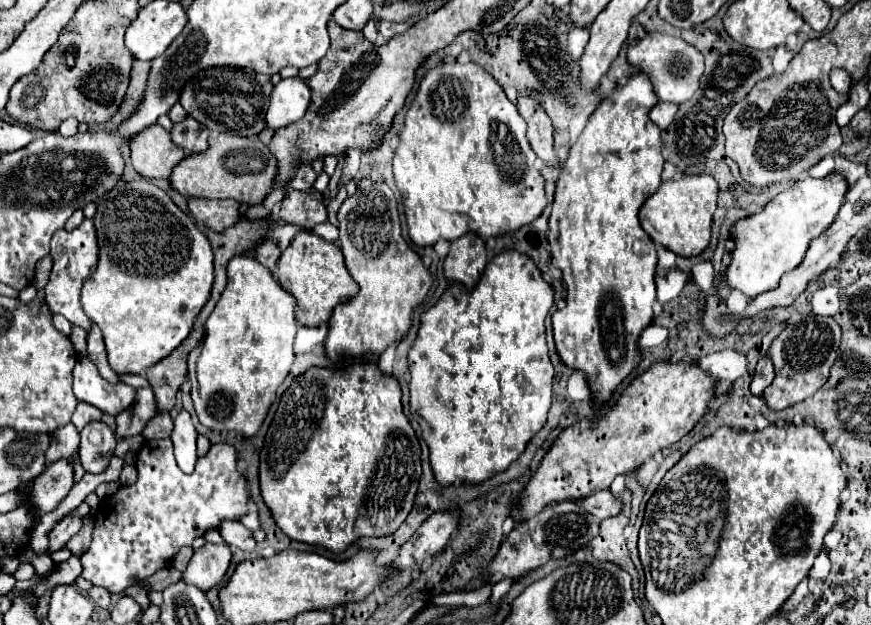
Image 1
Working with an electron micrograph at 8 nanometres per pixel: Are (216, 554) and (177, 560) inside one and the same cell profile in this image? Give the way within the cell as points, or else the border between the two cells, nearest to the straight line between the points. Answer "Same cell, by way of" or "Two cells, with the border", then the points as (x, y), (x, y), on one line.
Two cells, with the border (183, 572), (187, 569), (188, 563), (191, 559), (191, 554), (193, 554), (193, 549)

